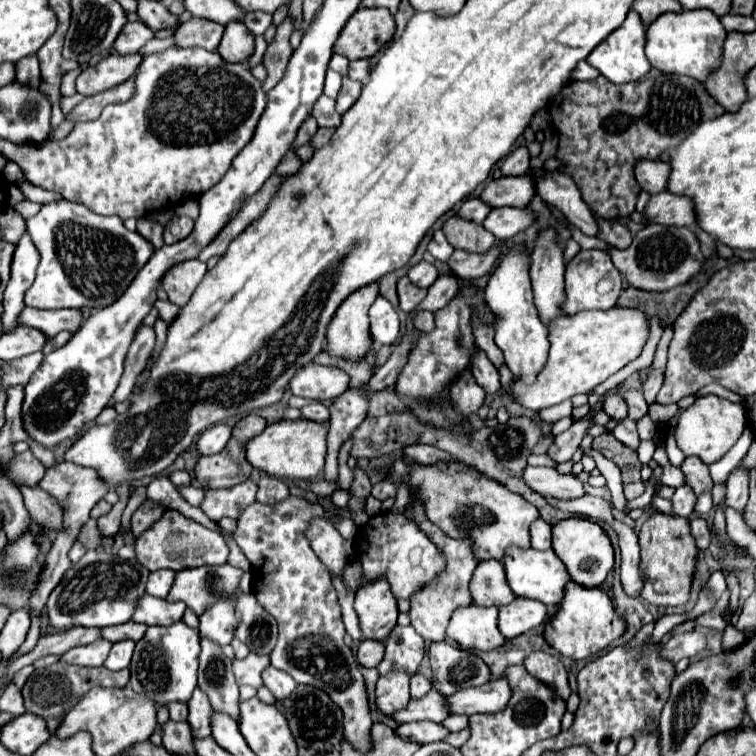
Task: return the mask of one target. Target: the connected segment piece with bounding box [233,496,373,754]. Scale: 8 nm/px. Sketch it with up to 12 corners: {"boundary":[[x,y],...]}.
{"boundary":[[255,502],[235,542],[277,620],[271,664],[331,694],[373,750],[367,690],[331,574],[303,530],[335,510]]}

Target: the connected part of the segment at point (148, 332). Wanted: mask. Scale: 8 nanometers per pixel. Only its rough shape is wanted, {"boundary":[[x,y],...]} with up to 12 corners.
{"boundary":[[141,326],[125,358],[125,372],[107,406],[131,396],[155,346],[153,326]]}

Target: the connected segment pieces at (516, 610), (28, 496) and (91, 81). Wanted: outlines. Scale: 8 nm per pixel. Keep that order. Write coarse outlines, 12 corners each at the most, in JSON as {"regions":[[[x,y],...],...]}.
{"regions":[[[515,598],[499,608],[499,632],[515,638],[545,620],[547,606]],[[21,486],[25,508],[37,526],[63,530],[63,510],[51,494]],[[109,54],[77,76],[83,96],[105,92],[137,72],[141,54]]]}

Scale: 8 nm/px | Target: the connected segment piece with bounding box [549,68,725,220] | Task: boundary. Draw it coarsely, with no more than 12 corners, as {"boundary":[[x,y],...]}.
{"boundary":[[695,78],[569,82],[559,172],[593,216],[635,212],[657,160],[725,108]]}

